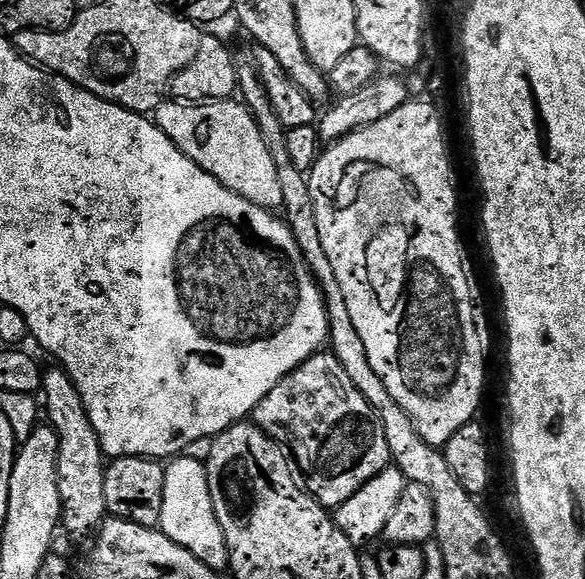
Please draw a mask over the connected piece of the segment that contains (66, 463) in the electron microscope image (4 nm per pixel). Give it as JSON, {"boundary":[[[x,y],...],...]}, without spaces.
{"boundary":[[[60,365],[46,370],[41,376],[40,394],[43,399],[44,414],[49,414],[48,426],[58,435],[58,485],[61,498],[61,527],[73,535],[89,535],[100,528],[107,518],[105,498],[103,497],[103,481],[106,464],[101,463],[103,452],[99,445],[99,437],[87,417],[87,409],[83,405],[83,397],[75,385],[75,381]]]}

